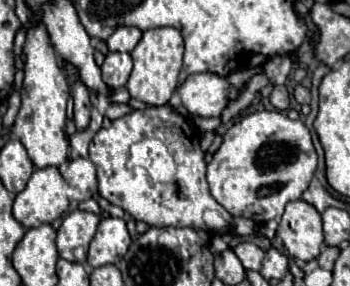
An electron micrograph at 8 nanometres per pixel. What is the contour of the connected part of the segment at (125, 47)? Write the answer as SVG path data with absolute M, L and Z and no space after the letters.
M117 27L115 33L107 39L109 51L119 51L119 53L131 53L135 45L141 41L143 31L137 27Z

